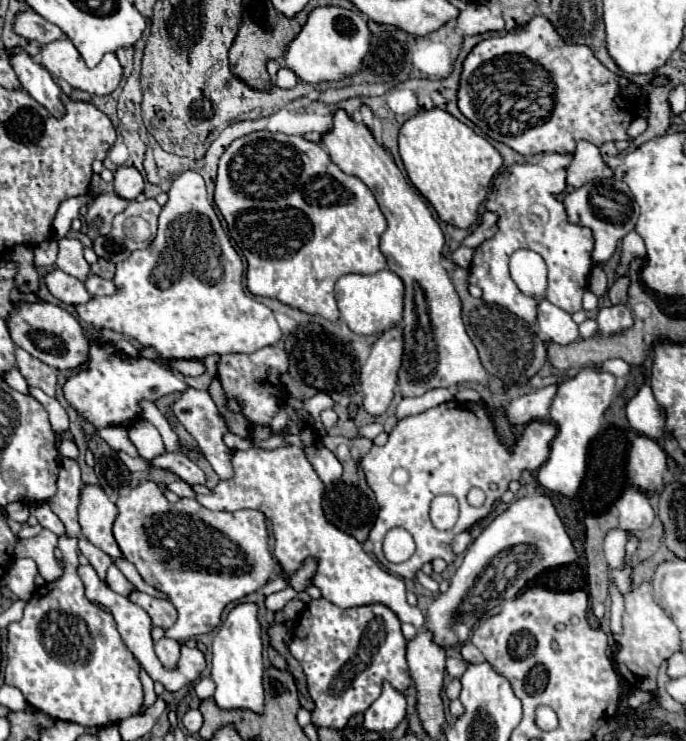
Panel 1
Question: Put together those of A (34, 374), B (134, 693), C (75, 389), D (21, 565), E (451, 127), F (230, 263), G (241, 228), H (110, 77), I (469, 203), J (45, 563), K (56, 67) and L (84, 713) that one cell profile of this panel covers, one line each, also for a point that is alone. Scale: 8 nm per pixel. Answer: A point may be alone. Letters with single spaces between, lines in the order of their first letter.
A
B L
C
D
E I
F
G
H K
J

